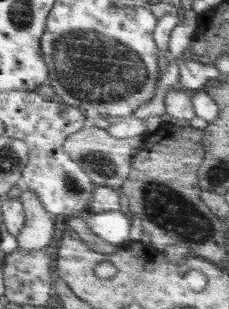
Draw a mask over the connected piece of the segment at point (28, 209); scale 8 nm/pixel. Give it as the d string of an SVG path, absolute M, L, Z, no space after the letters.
M22 187L21 196L18 197L23 205L25 215L24 227L17 235L18 248L25 250L45 250L53 237L53 219L44 203L30 189Z

